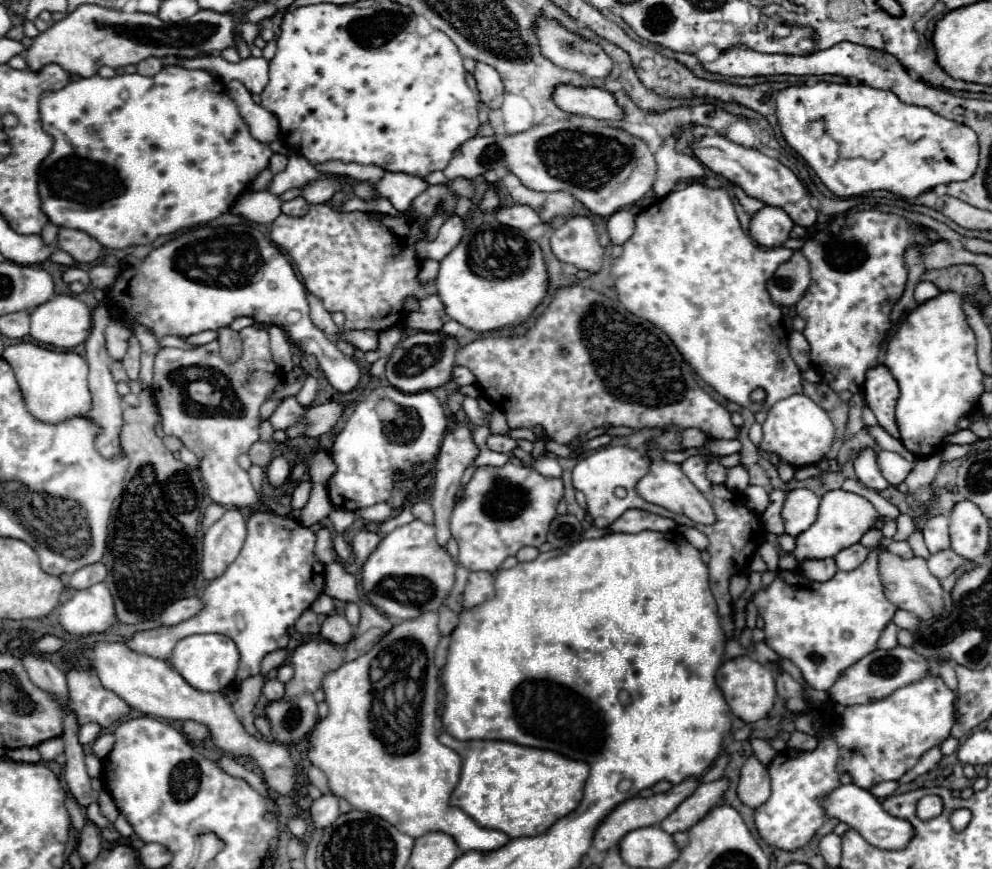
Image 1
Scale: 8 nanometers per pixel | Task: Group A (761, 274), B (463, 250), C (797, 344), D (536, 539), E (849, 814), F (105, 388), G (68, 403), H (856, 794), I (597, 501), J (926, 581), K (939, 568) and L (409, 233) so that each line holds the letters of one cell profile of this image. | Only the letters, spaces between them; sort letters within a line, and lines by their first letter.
A
B
C
D
E H
F
G
I
J
K
L

